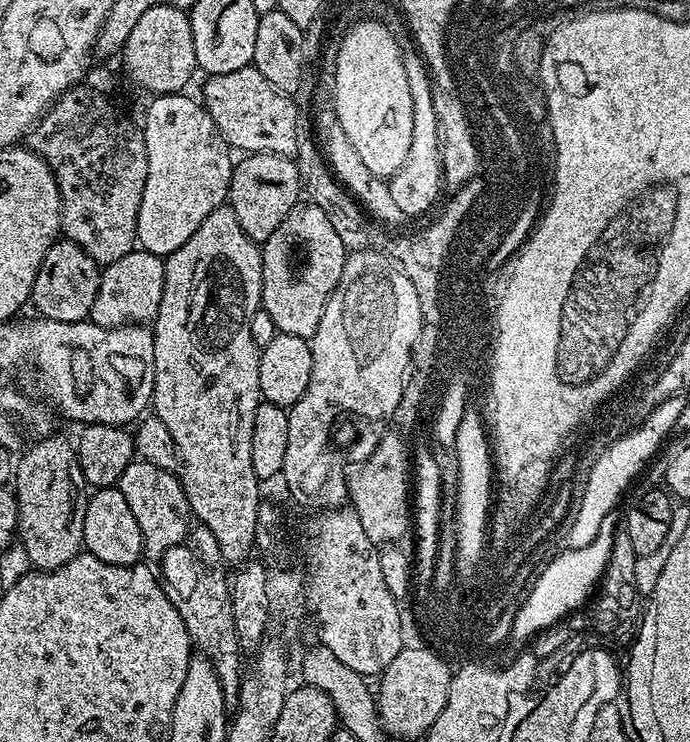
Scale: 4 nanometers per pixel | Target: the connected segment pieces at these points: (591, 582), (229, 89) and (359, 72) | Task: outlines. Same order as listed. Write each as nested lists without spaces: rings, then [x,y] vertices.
[[[617,513],[606,514],[602,527],[598,530],[594,542],[590,542],[590,546],[560,552],[553,558],[538,578],[529,597],[517,611],[517,616],[513,620],[511,635],[513,641],[531,641],[532,637],[537,636],[543,628],[561,623],[565,618],[571,617],[572,613],[591,597],[596,585],[600,583],[600,575],[604,573],[604,567],[610,558],[610,546],[614,546],[614,534],[617,527]]]
[[[255,66],[234,70],[230,74],[208,76],[205,79],[204,109],[214,118],[222,138],[229,149],[241,148],[241,153],[265,152],[279,156],[295,157],[301,151],[300,117],[295,99],[289,93],[279,92]]]
[[[367,18],[351,25],[345,34],[336,66],[336,117],[350,138],[350,146],[358,150],[358,158],[366,165],[370,174],[390,178],[399,171],[410,154],[410,144],[414,138],[414,102],[410,102],[410,82],[406,82],[406,66],[394,34],[386,30],[381,20]]]

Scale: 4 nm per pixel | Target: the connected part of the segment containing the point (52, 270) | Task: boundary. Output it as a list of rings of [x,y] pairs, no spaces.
[[[60,238],[46,250],[46,258],[42,258],[42,266],[38,266],[38,274],[32,287],[31,307],[36,307],[41,317],[54,322],[82,322],[92,314],[94,298],[98,294],[101,269],[95,260],[74,242]]]

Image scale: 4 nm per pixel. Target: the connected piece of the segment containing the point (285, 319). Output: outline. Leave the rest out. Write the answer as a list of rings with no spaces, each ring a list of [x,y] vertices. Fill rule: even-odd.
[[[300,202],[290,210],[290,214],[286,214],[286,218],[282,218],[282,226],[278,226],[278,230],[274,230],[274,234],[270,234],[270,238],[263,241],[262,255],[262,307],[268,311],[270,318],[274,318],[277,332],[310,338],[318,330],[318,322],[322,322],[326,302],[342,278],[342,266],[346,259],[342,238],[338,238],[334,226],[330,226],[330,218],[326,218],[326,214],[322,214],[318,206],[310,202]]]

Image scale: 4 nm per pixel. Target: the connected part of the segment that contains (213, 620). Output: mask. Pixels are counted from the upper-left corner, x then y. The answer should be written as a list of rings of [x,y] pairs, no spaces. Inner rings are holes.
[[[203,526],[193,527],[185,540],[168,550],[158,564],[166,598],[170,598],[170,602],[174,602],[174,610],[182,614],[182,622],[186,622],[186,630],[195,651],[203,654],[214,666],[218,682],[224,688],[225,709],[234,710],[240,704],[242,651],[234,628],[229,596],[230,572],[227,570],[229,571],[214,534],[210,534],[210,530]]]

